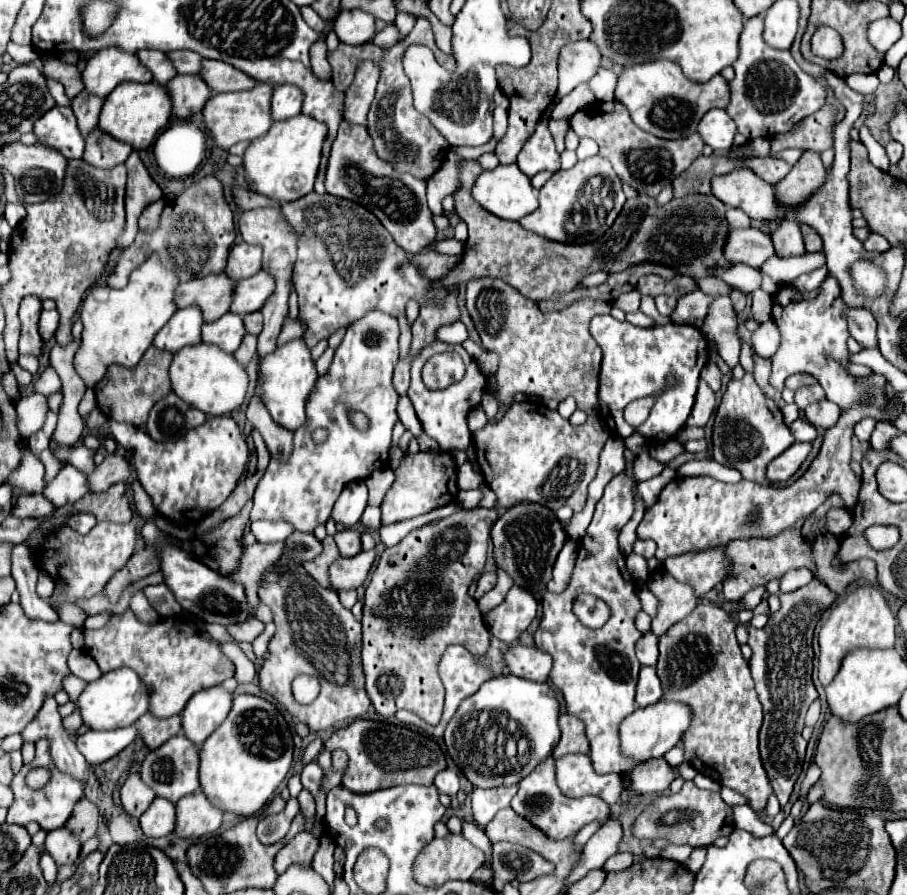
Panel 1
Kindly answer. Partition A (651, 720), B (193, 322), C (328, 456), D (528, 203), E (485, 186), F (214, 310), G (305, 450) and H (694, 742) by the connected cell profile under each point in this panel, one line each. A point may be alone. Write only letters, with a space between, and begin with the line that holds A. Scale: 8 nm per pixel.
A
B
C G
D E
F
H

